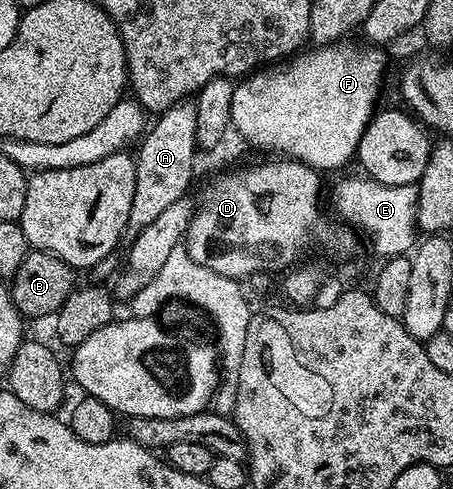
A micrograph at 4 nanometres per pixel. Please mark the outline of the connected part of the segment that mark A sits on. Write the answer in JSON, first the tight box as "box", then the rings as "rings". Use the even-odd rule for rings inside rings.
{"box":[126,100,198,241],"rings":[[[189,100],[174,105],[158,115],[153,128],[146,131],[135,152],[135,182],[132,207],[126,222],[126,241],[134,240],[168,207],[186,197],[193,178],[195,150],[198,147],[197,114]]]}

